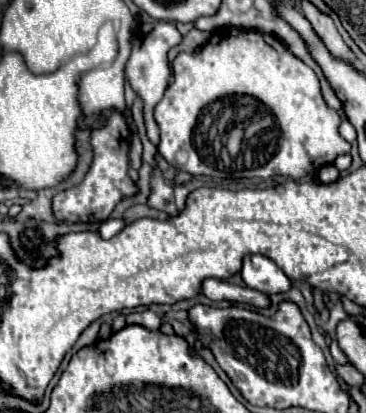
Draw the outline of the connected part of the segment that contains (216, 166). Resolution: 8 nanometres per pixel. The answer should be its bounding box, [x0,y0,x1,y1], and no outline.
[154,27,350,179]

